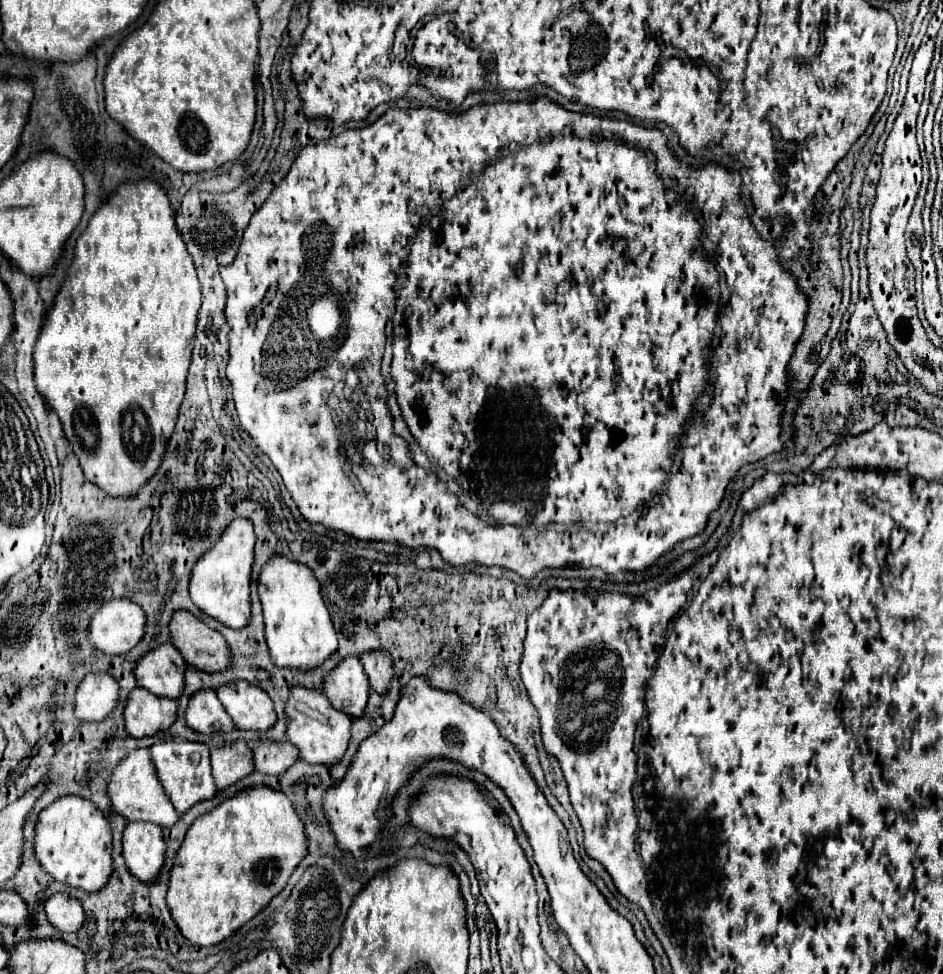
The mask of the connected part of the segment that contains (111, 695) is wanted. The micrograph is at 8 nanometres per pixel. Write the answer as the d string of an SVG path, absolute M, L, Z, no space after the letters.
M90 672L78 684L74 718L78 722L102 722L118 700L118 682L108 672Z

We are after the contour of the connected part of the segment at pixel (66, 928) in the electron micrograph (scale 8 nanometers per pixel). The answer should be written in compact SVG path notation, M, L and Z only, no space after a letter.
M64 892L52 894L44 902L44 912L50 924L60 932L76 932L84 924L84 910L80 902Z

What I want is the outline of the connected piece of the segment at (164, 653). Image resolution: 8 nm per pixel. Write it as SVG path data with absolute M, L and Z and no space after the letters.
M172 644L156 646L138 658L134 678L140 688L162 698L178 698L184 688L186 662Z

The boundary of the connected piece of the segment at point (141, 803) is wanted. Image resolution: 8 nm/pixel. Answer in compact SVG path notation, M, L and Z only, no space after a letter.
M132 750L114 766L112 774L106 778L106 794L112 804L112 814L118 814L128 822L142 820L158 826L172 826L180 818L164 794L154 766L150 766L150 754L146 750Z

